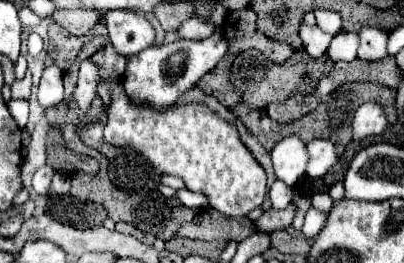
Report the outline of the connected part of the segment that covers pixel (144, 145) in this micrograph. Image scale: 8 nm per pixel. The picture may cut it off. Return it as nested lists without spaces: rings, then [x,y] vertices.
[[[123,81],[111,87],[107,143],[113,147],[131,147],[143,155],[161,175],[173,175],[185,181],[193,193],[207,197],[207,207],[227,217],[247,217],[265,199],[265,169],[241,141],[239,127],[219,117],[205,103],[171,105],[169,109],[147,107],[125,95]]]

